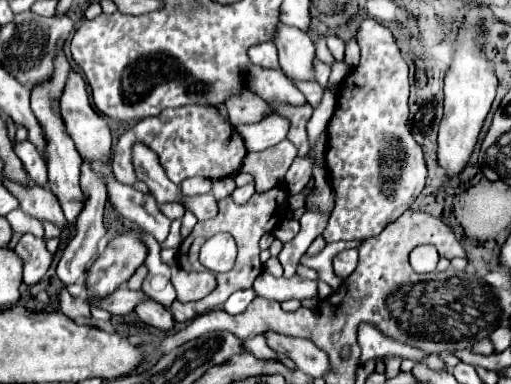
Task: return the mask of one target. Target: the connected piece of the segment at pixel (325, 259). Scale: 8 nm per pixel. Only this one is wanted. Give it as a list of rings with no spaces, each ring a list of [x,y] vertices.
[[[339,241],[337,244],[327,244],[321,252],[317,254],[311,254],[311,256],[303,256],[301,258],[301,264],[307,266],[307,268],[313,268],[319,272],[319,280],[325,280],[333,290],[339,288],[339,284],[343,282],[343,278],[339,278],[335,272],[333,272],[333,256],[341,250],[347,250],[351,248],[358,248],[362,244],[362,241]]]

